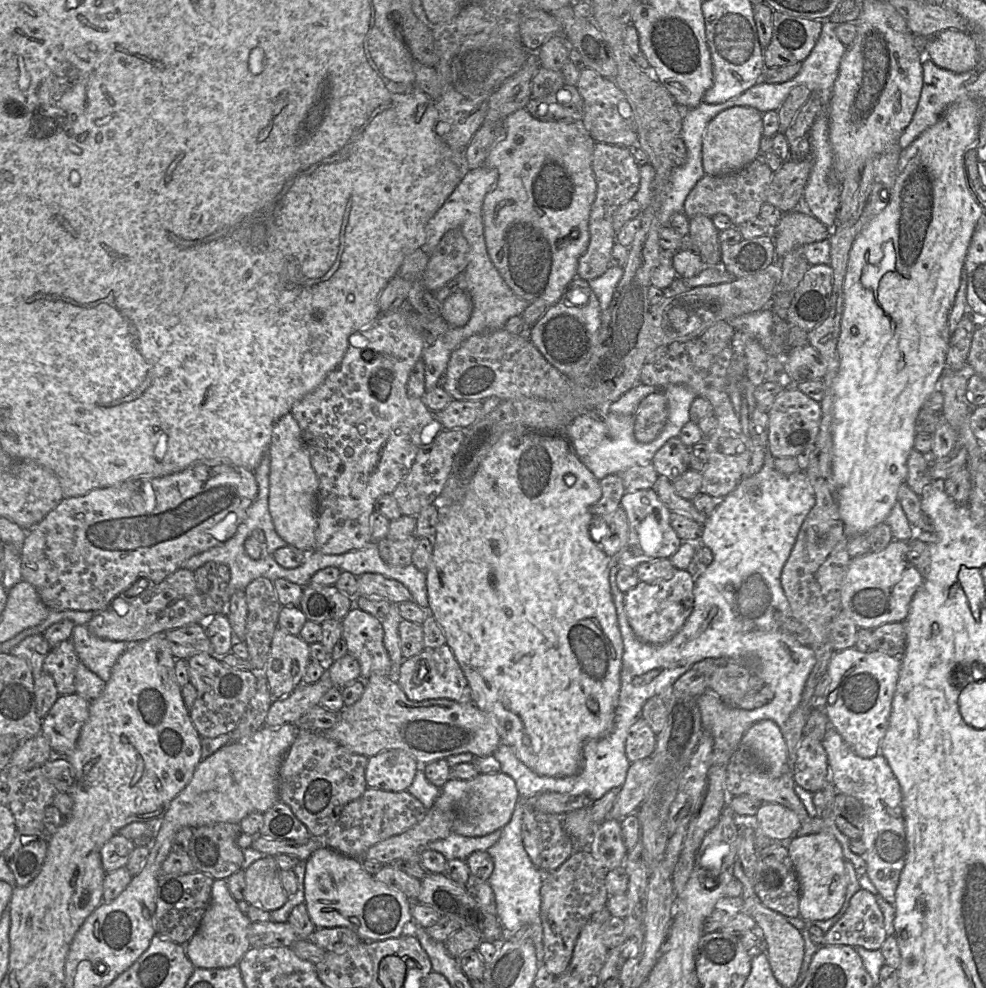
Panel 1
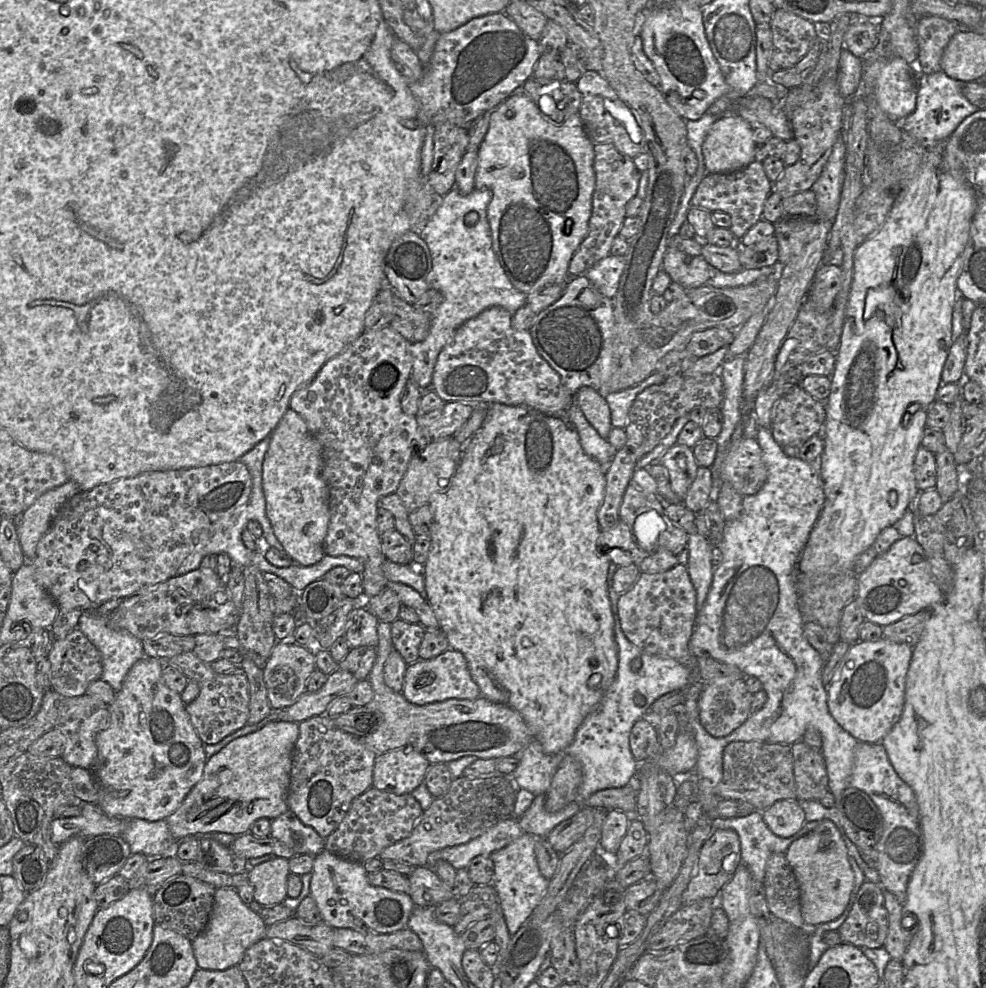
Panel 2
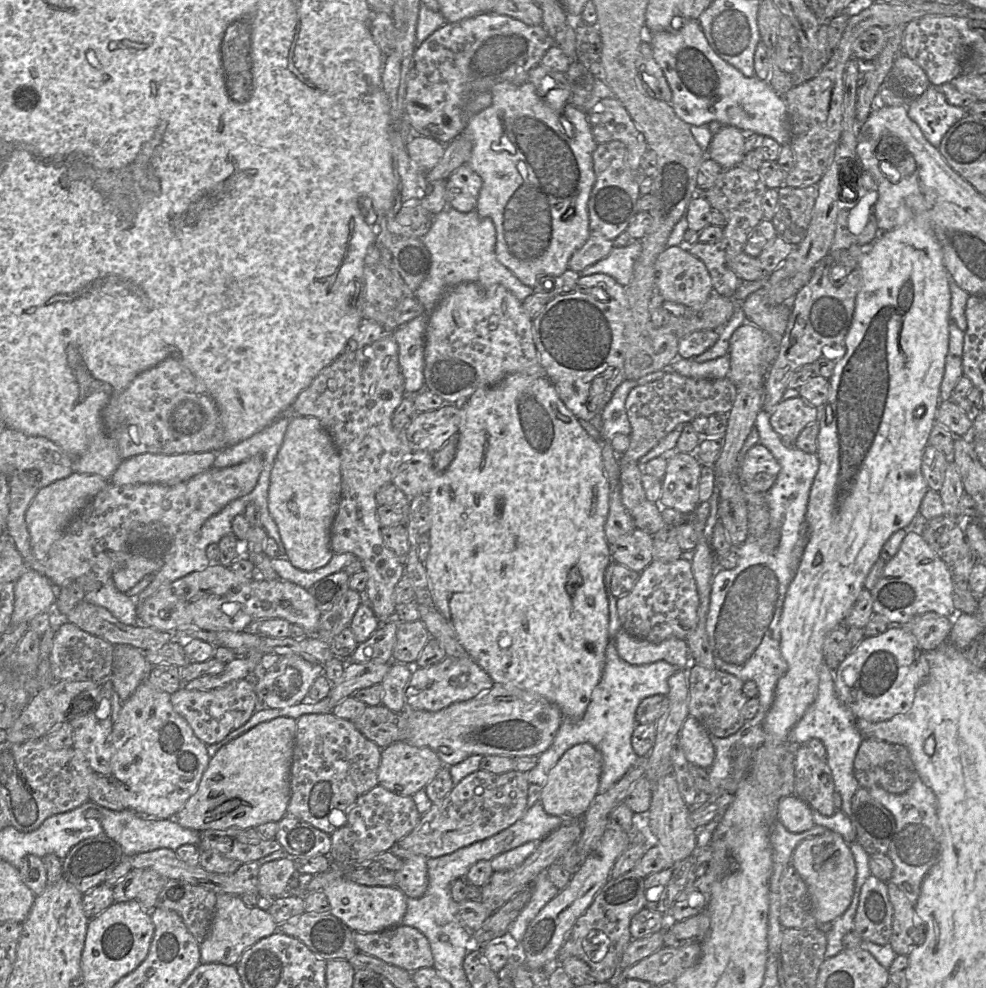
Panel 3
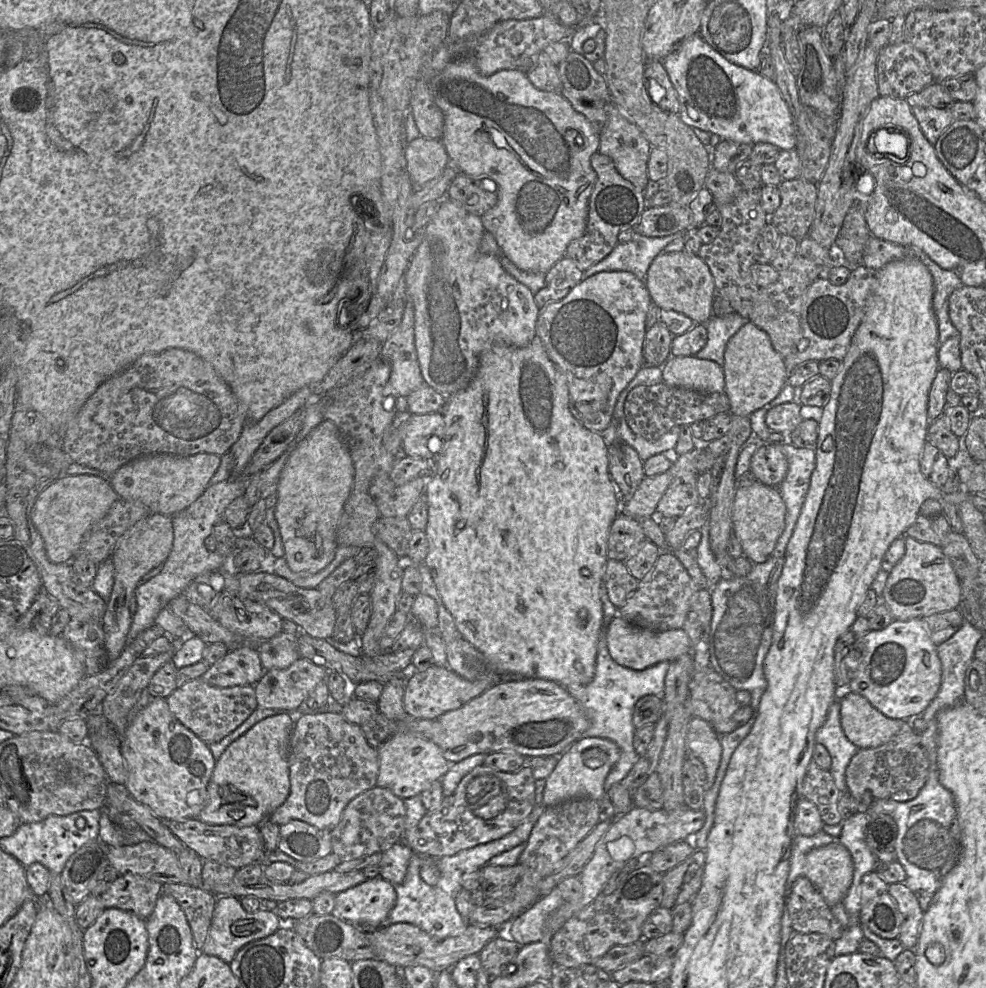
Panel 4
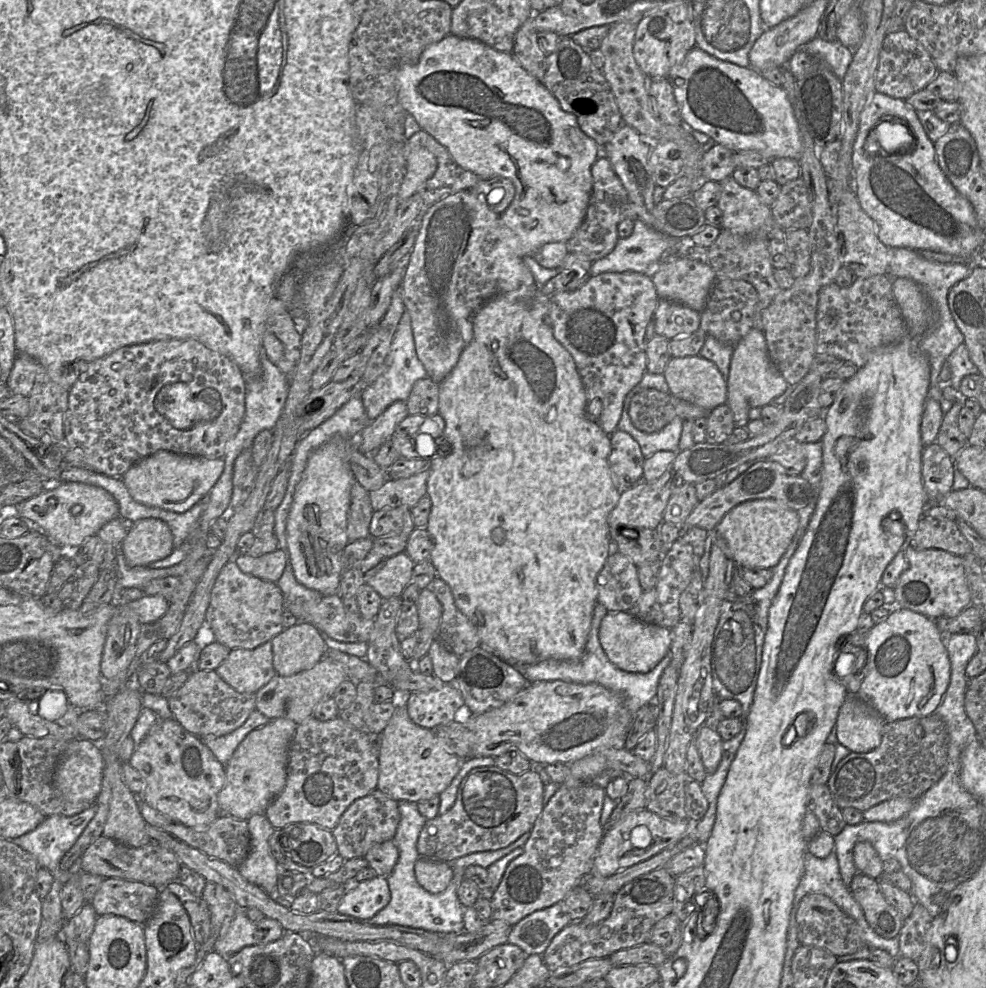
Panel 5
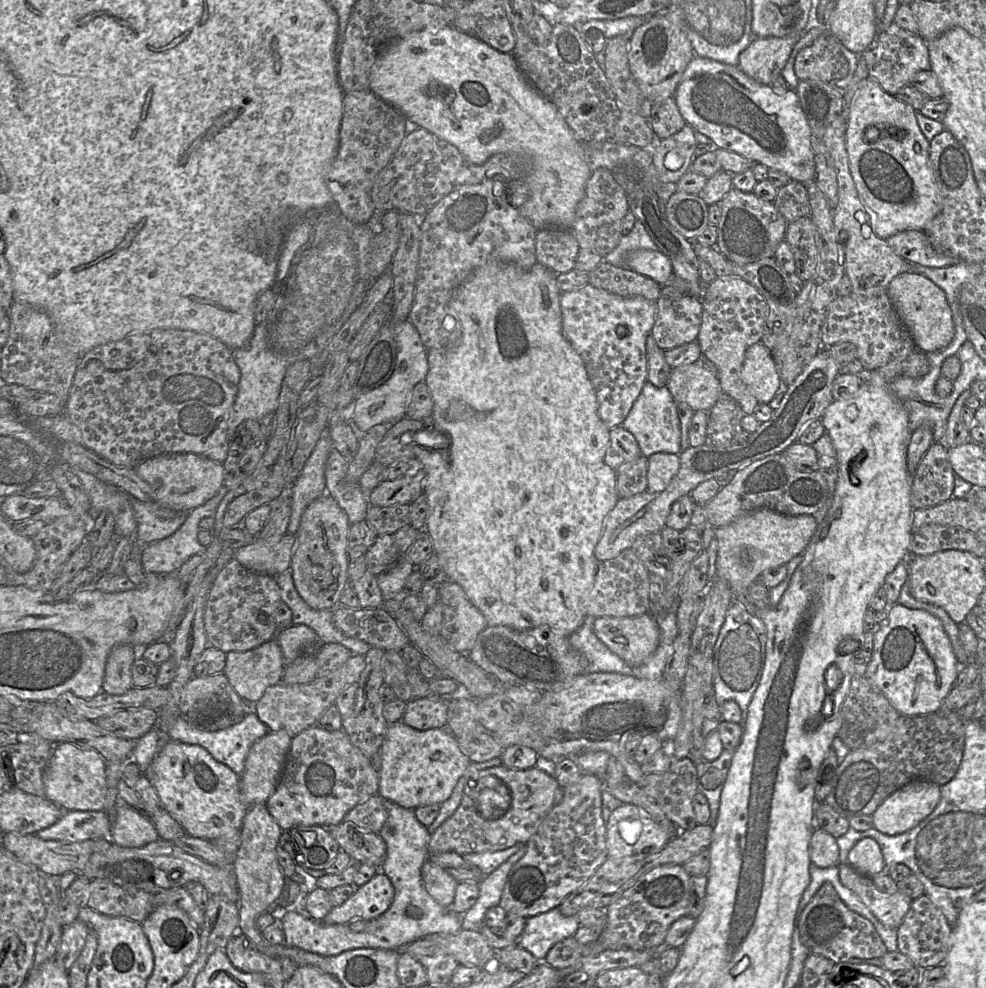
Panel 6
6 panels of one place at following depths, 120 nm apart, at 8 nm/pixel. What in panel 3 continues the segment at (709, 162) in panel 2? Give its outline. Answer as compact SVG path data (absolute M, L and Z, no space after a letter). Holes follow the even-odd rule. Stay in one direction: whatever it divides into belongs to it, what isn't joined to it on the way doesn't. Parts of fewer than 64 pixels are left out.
M722 126L714 134L706 157L718 163L724 170L739 166L745 156L746 133L734 126Z

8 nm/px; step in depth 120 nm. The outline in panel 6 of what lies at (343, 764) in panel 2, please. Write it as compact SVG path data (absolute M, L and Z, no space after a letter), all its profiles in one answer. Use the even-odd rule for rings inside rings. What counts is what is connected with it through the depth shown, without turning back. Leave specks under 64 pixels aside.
M315 725L292 738L280 781L266 807L283 831L309 825L330 827L343 822L352 808L378 794L378 789L379 772L372 767L371 758L351 743L344 730L330 732Z

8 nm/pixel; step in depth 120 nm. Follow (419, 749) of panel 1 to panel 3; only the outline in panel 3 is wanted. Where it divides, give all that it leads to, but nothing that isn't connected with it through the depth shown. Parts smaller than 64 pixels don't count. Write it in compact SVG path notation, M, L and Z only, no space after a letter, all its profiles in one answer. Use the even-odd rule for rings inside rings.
M494 684L479 696L455 702L440 711L414 710L407 706L401 714L409 723L409 737L405 741L415 747L432 749L445 766L458 764L472 755L538 757L552 745L564 719L560 709L543 696L506 684Z

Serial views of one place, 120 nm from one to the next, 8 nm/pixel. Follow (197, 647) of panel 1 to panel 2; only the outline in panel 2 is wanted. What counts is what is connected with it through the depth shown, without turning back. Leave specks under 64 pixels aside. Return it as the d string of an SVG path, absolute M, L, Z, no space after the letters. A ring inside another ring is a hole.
M163 634L155 638L141 640L143 651L155 658L171 658L195 647L194 635Z

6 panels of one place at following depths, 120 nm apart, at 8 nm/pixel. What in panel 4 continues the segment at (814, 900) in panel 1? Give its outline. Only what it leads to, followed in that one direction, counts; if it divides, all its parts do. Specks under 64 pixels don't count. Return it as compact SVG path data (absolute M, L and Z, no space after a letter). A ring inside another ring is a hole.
M838 841L810 850L805 858L806 877L833 907L845 898L852 882L853 862Z

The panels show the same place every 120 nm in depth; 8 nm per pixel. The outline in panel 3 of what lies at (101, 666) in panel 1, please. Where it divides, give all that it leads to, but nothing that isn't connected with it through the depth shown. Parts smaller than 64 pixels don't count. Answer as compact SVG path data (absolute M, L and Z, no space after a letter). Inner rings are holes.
M112 578L98 590L84 594L84 601L107 609L117 620L129 626L136 626L136 596L128 597L118 591ZM127 644L113 646L109 680L121 703L127 700L144 680L147 680L153 668L142 651L145 650Z

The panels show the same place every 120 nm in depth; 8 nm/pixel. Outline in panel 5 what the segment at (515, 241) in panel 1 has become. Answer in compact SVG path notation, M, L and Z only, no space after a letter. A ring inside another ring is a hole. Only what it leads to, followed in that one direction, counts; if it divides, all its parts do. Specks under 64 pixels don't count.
M448 34L439 42L429 45L420 58L412 64L400 67L397 73L398 99L407 114L412 115L421 129L433 136L447 148L454 161L463 169L479 176L481 179L503 177L509 179L515 187L514 198L509 207L501 214L503 224L511 229L519 238L521 257L533 256L544 244L567 242L585 218L592 192L593 179L591 167L602 155L602 147L587 136L579 127L577 118L562 110L558 100L535 77L531 76L509 52L495 50L475 39L462 38Z

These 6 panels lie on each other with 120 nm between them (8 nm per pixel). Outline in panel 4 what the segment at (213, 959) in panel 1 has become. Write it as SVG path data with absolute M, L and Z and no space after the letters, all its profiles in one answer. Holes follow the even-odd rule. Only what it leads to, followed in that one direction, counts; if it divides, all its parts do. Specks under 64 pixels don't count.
M217 897L212 923L202 951L199 953L218 957L229 964L241 948L274 934L282 927L282 923L284 922L271 910L248 913L242 907L240 898Z

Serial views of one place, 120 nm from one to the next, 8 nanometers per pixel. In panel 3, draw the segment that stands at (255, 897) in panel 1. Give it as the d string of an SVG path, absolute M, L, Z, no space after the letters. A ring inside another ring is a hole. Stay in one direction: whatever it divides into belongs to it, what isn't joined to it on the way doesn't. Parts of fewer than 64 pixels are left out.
M279 859L263 864L258 873L258 896L275 900L287 894L291 877L296 873L294 862Z

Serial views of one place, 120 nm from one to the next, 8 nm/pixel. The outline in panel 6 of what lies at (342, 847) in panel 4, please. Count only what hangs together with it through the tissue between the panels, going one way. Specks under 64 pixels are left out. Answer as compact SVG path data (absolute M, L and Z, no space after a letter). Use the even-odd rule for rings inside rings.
M375 794L352 808L343 822L352 823L364 832L379 834L387 817L383 798L379 794Z

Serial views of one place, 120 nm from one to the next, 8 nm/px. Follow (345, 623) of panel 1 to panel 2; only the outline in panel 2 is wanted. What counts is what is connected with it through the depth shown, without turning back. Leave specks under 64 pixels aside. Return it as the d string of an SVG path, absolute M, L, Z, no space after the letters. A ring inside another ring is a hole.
M363 603L359 604L349 613L345 637L351 648L361 646L376 647L379 643L379 619Z

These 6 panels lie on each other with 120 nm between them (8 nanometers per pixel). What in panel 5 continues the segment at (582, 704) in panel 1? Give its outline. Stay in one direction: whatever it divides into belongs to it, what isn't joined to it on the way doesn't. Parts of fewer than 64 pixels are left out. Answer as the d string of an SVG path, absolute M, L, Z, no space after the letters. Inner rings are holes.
M539 289L530 301L510 300L504 296L498 296L485 303L476 312L473 318L473 339L469 344L467 344L461 353L461 356L453 370L442 382L439 383L438 416L439 420L443 423L443 429L442 432L440 432L441 438L439 440L443 441L444 444L441 448L437 448L437 450L435 450L435 453L428 461L429 477L427 480L427 495L431 499L431 510L426 529L433 544L429 560L436 569L437 577L444 580L451 588L457 608L476 626L482 643L480 647L487 648L505 662L516 667L524 667L548 659L577 661L583 657L586 642L591 629L593 610L597 603L598 590L596 579L602 570L606 559L613 551L608 518L612 510L616 507L621 495L621 491L615 484L608 461L608 457L611 452L610 436L600 426L588 420L585 416L587 398L583 383L577 371L573 357L553 335L552 327L549 324L548 311L549 296L541 293Z

